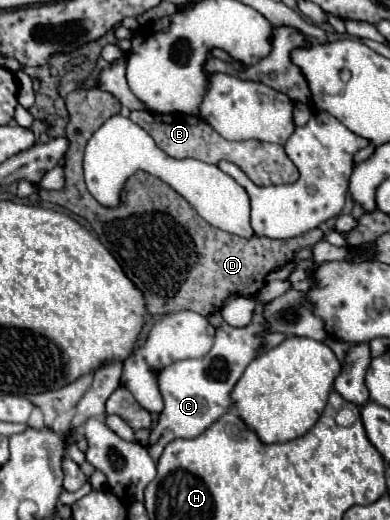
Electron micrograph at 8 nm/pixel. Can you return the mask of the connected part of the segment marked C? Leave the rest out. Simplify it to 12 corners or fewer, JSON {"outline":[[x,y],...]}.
{"outline":[[262,302],[250,328],[216,330],[200,360],[154,370],[164,410],[154,460],[194,438],[230,406],[260,352]]}

